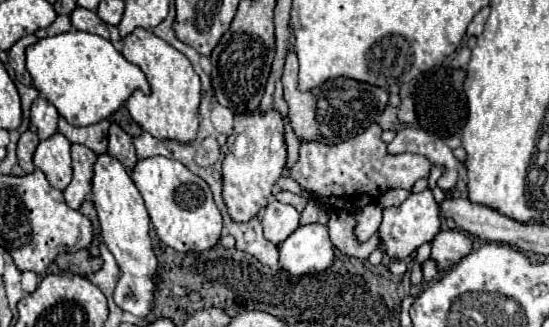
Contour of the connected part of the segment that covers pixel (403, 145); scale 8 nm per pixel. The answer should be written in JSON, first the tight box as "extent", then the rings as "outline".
{"extent":[388,126,464,192],"outline":[[[406,126],[406,128],[402,128],[396,134],[396,138],[388,144],[388,152],[390,154],[400,154],[400,152],[422,154],[422,156],[426,156],[436,166],[444,164],[446,172],[438,180],[438,186],[444,192],[456,186],[460,168],[464,168],[464,164],[452,154],[452,150],[440,138],[428,134],[428,132],[420,130],[420,128],[412,128],[412,126]]]}

